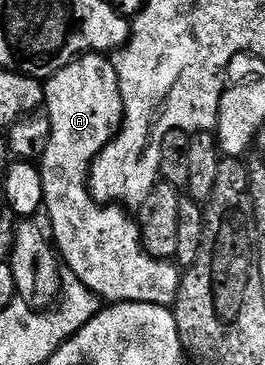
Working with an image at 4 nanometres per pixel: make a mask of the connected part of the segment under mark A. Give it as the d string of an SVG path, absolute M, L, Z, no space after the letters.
M86 53L68 63L68 67L56 71L56 75L45 78L44 88L44 113L50 117L51 133L47 149L40 158L40 168L46 200L44 213L45 216L50 216L48 229L59 258L72 276L80 279L83 287L98 297L99 302L115 305L152 303L173 306L182 282L182 273L174 266L175 262L161 261L148 255L148 251L142 245L137 220L121 204L103 203L90 194L90 168L93 167L100 151L104 151L104 147L114 140L114 136L122 128L120 79L116 75L113 60L101 53Z

